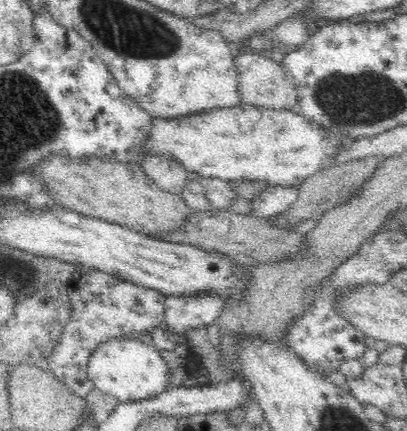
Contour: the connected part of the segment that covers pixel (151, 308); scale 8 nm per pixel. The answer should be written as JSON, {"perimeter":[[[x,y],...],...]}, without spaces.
{"perimeter":[[[83,264],[76,265],[64,287],[69,320],[62,327],[62,338],[47,356],[44,366],[74,394],[82,398],[93,398],[95,386],[87,373],[87,362],[92,351],[110,338],[129,338],[130,334],[151,333],[160,327],[165,320],[167,296],[158,290],[124,281]]]}

